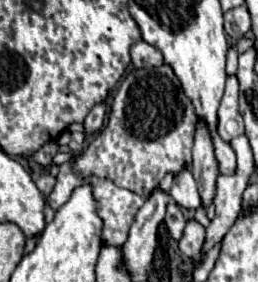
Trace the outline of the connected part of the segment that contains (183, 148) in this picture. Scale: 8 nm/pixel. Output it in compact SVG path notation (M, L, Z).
M168 64L142 70L130 68L114 94L108 124L74 162L74 170L80 176L96 174L112 180L136 194L150 194L166 174L178 176L192 162L194 122L192 102L184 96Z

